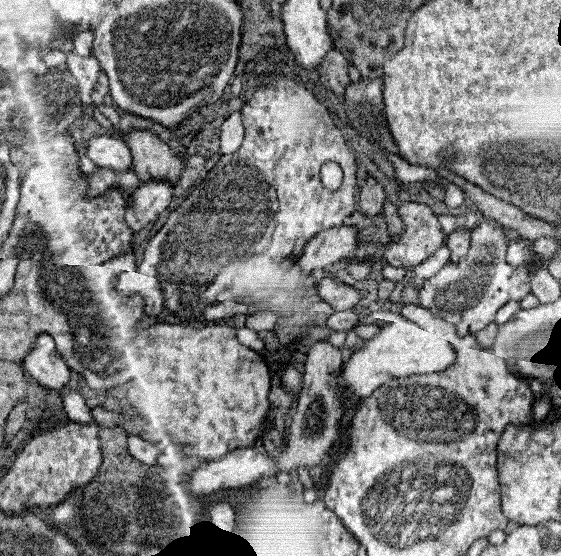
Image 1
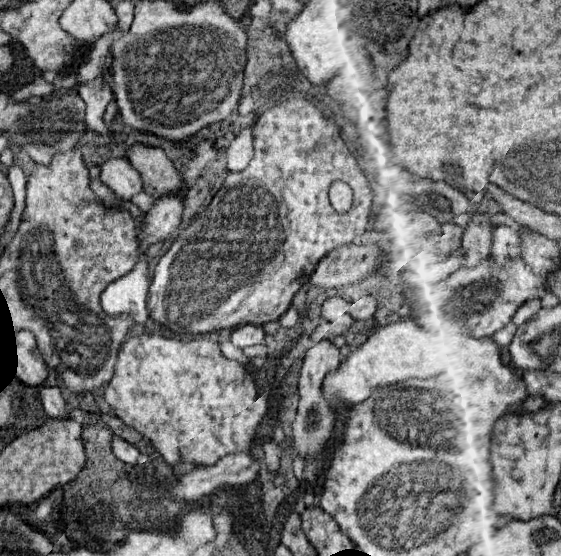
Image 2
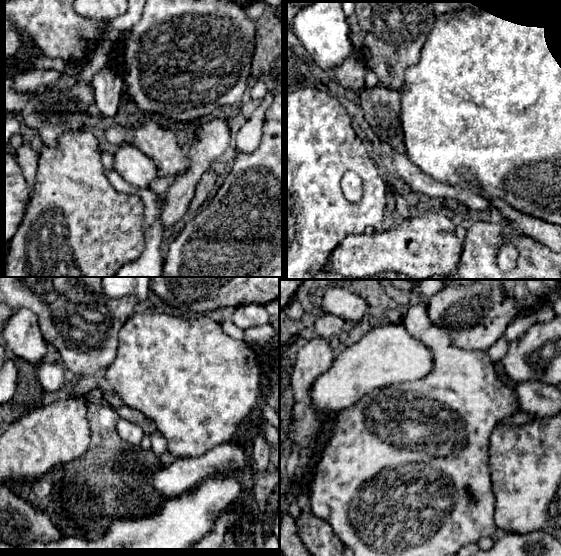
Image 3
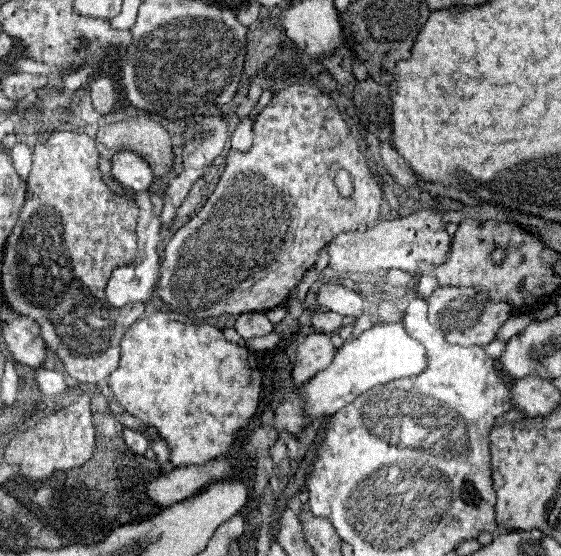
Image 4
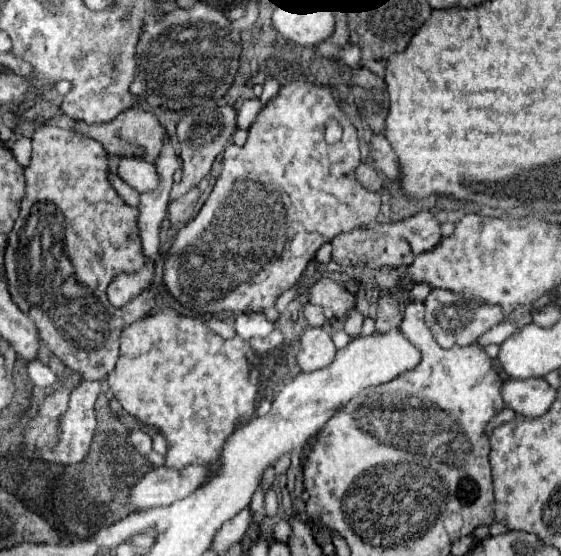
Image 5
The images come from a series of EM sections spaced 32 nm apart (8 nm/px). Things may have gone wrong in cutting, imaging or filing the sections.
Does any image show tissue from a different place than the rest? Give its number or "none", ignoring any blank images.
none

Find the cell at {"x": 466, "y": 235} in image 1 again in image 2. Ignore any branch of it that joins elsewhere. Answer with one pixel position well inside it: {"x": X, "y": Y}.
{"x": 477, "y": 239}

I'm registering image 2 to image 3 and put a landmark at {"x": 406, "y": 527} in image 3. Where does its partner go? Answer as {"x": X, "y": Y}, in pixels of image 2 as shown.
{"x": 414, "y": 524}

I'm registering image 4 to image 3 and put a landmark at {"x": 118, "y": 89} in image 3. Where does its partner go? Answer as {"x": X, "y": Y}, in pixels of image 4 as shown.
{"x": 112, "y": 92}

